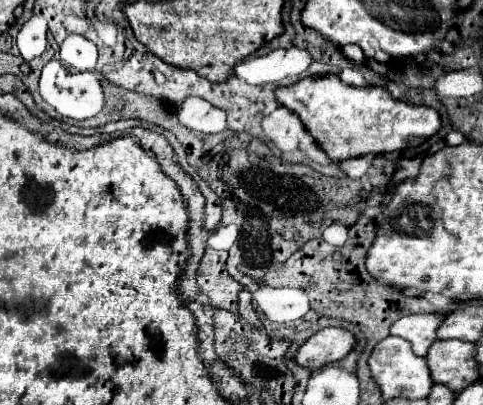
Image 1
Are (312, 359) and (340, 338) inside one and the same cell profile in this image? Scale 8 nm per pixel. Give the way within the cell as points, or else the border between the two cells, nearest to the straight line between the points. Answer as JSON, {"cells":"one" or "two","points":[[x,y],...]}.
{"cells":"one","points":[[325,351]]}

